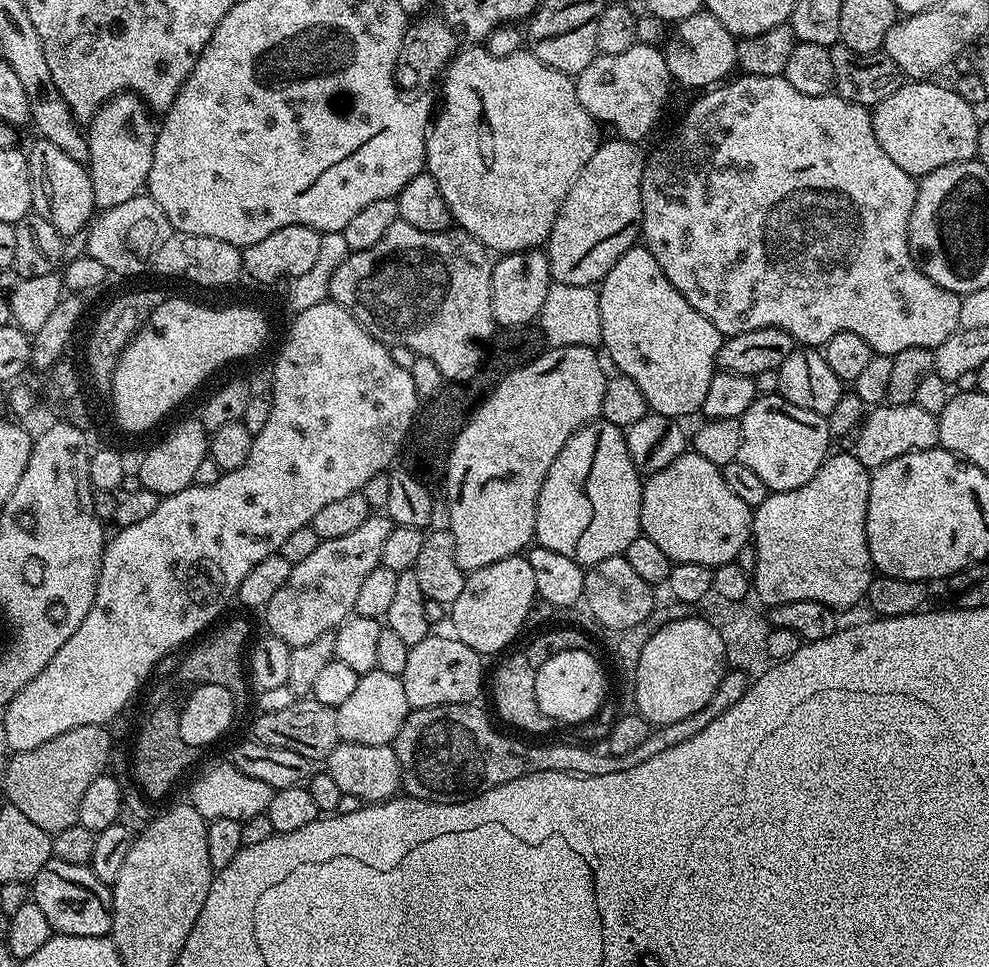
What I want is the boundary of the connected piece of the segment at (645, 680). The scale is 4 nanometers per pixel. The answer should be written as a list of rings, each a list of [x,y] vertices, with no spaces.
[[[696,614],[683,616],[680,620],[672,620],[666,626],[658,630],[646,642],[642,650],[642,658],[638,658],[638,670],[636,671],[636,695],[634,697],[635,711],[648,720],[649,725],[676,724],[679,720],[688,720],[696,716],[716,696],[720,688],[720,679],[724,676],[726,661],[722,638],[710,622]]]

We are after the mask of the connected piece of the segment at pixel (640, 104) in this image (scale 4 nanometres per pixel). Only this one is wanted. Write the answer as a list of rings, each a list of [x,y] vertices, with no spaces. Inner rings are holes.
[[[632,44],[622,54],[598,54],[574,80],[578,102],[593,120],[609,124],[617,137],[633,142],[640,139],[656,124],[656,115],[668,100],[670,77],[666,58],[659,47]]]

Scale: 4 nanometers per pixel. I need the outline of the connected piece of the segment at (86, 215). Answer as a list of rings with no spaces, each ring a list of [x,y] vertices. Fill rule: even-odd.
[[[39,138],[33,141],[33,144],[26,148],[26,155],[30,166],[32,207],[35,215],[45,216],[62,234],[76,232],[80,227],[83,229],[93,219],[96,208],[87,167],[81,161],[74,160],[62,150],[58,150],[58,146],[54,146],[52,142]]]

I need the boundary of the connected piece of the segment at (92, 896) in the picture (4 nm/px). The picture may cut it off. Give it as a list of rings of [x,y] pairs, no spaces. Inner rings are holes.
[[[51,859],[38,870],[38,874],[31,880],[30,900],[37,904],[38,909],[46,914],[53,933],[62,936],[108,936],[112,928],[112,890],[107,884],[103,884],[89,865],[75,865]]]

